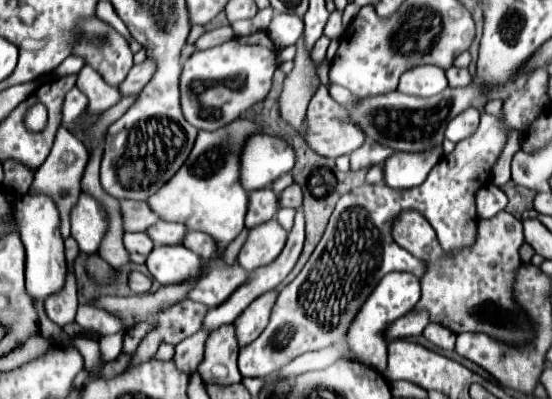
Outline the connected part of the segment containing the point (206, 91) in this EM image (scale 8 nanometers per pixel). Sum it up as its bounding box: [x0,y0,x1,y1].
[181,31,277,131]

